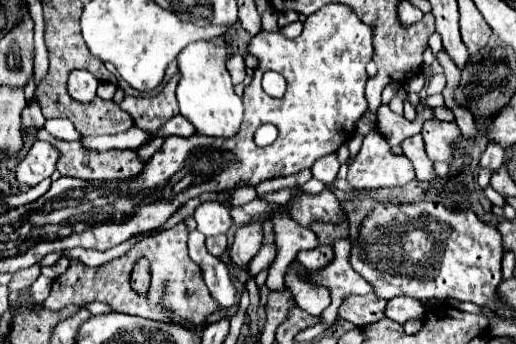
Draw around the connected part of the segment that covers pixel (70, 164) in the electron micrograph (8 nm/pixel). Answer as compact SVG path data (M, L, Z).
M44 128L38 132L38 138L50 142L52 146L56 146L62 152L62 158L58 162L58 172L62 176L70 176L70 178L82 178L82 180L104 180L104 182L120 182L120 180L132 180L136 176L140 176L140 172L144 172L146 160L138 158L138 154L124 154L124 150L106 150L106 152L94 152L88 148L78 148L73 146L75 142L62 142L58 138L54 138Z

